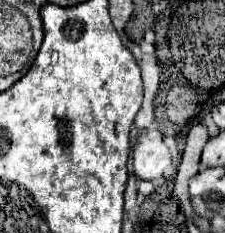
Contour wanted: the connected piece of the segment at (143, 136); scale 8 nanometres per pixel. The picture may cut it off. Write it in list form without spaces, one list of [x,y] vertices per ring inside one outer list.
[[[145,128],[137,136],[137,144],[133,146],[133,166],[135,174],[141,180],[157,180],[165,174],[171,164],[169,148],[163,144],[163,136],[159,130]]]

